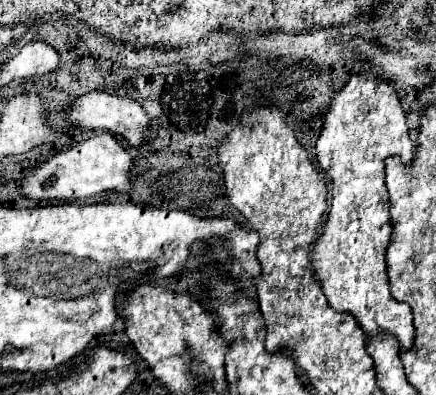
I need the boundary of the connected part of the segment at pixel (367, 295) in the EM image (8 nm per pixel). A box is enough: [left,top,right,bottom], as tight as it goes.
[312,74,414,352]

